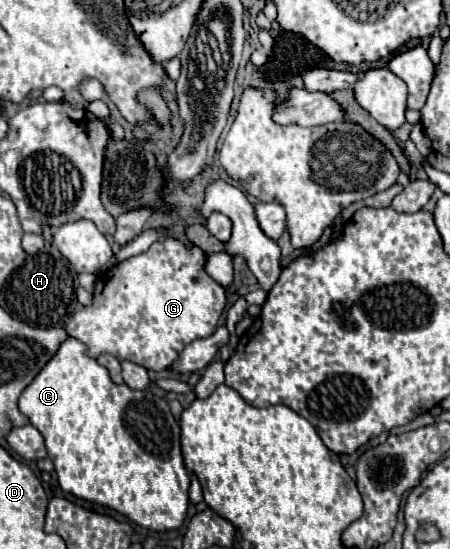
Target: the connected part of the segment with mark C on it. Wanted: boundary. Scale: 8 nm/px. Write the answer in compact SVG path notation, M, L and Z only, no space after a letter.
M77 338L61 342L57 354L19 396L19 410L43 434L47 454L53 454L59 486L77 498L109 506L139 526L151 530L179 528L189 504L189 474L181 456L179 424L171 416L169 404L149 390L141 392L125 384L113 384L109 372L89 358L85 350L87 346Z

